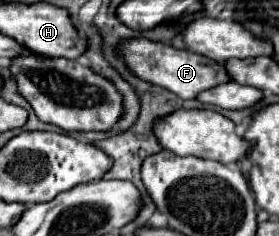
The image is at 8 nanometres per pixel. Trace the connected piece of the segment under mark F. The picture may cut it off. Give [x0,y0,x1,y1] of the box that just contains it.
[122,39,230,99]

